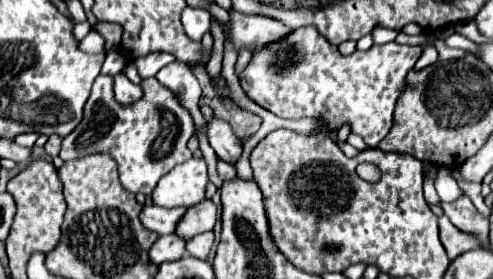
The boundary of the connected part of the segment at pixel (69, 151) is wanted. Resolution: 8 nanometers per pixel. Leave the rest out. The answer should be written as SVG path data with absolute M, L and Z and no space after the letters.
M98 75L92 86L90 98L84 106L84 118L64 138L60 158L74 160L90 154L108 152L120 168L122 186L132 194L150 196L162 176L166 176L172 168L192 158L192 152L186 144L194 134L194 122L190 114L180 106L178 98L156 78L142 80L144 96L130 106L114 100L113 83L113 77Z

